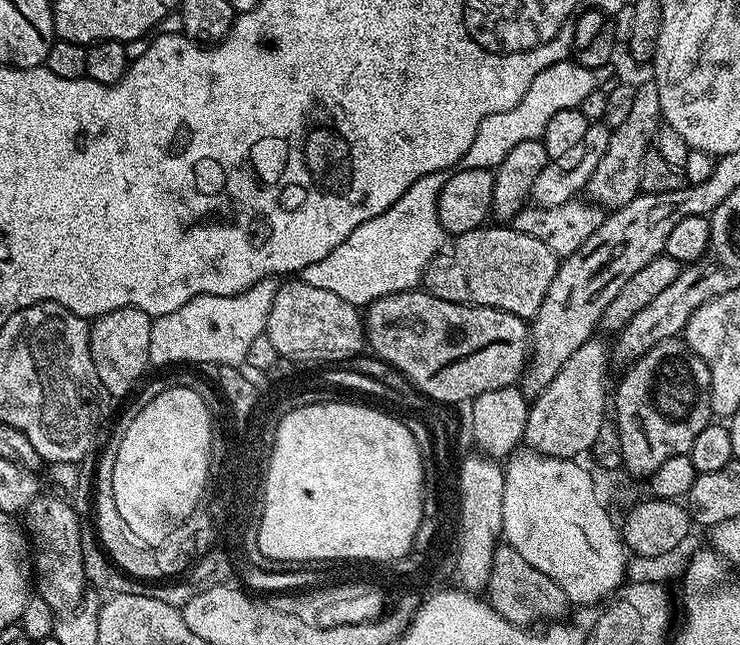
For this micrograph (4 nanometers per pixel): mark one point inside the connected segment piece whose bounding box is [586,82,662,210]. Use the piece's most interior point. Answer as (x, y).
(616, 181)

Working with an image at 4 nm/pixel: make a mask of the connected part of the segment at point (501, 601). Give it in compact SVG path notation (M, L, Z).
M501 543L494 550L494 562L490 570L490 578L486 589L487 599L498 615L506 618L506 622L521 626L535 625L535 620L544 619L544 622L556 622L567 617L570 612L570 601L566 594L546 574L534 570L518 550Z

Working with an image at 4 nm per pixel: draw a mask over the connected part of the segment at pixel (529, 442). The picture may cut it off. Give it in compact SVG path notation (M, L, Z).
M599 338L587 340L570 358L554 382L542 390L531 401L522 437L523 443L534 452L543 456L563 456L565 458L583 457L594 446L598 430L606 421L604 411L610 408L610 384L608 388L608 364L610 365L610 348Z

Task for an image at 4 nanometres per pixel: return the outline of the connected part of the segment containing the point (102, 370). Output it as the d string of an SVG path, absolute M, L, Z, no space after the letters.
M137 308L110 310L110 314L102 314L91 321L90 354L94 358L94 370L98 370L100 387L107 395L109 392L112 396L127 397L141 383L140 375L150 368L152 322L153 317Z

